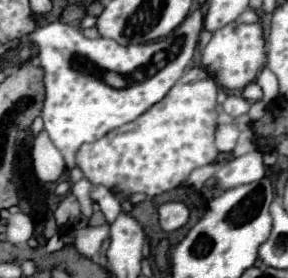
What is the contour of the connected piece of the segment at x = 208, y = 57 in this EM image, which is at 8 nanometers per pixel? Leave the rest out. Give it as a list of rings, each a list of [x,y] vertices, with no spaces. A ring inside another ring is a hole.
[[[231,22],[225,28],[213,32],[209,44],[201,52],[201,62],[223,88],[243,90],[249,82],[257,78],[257,72],[265,62],[265,36],[263,36],[261,22],[255,24]]]

